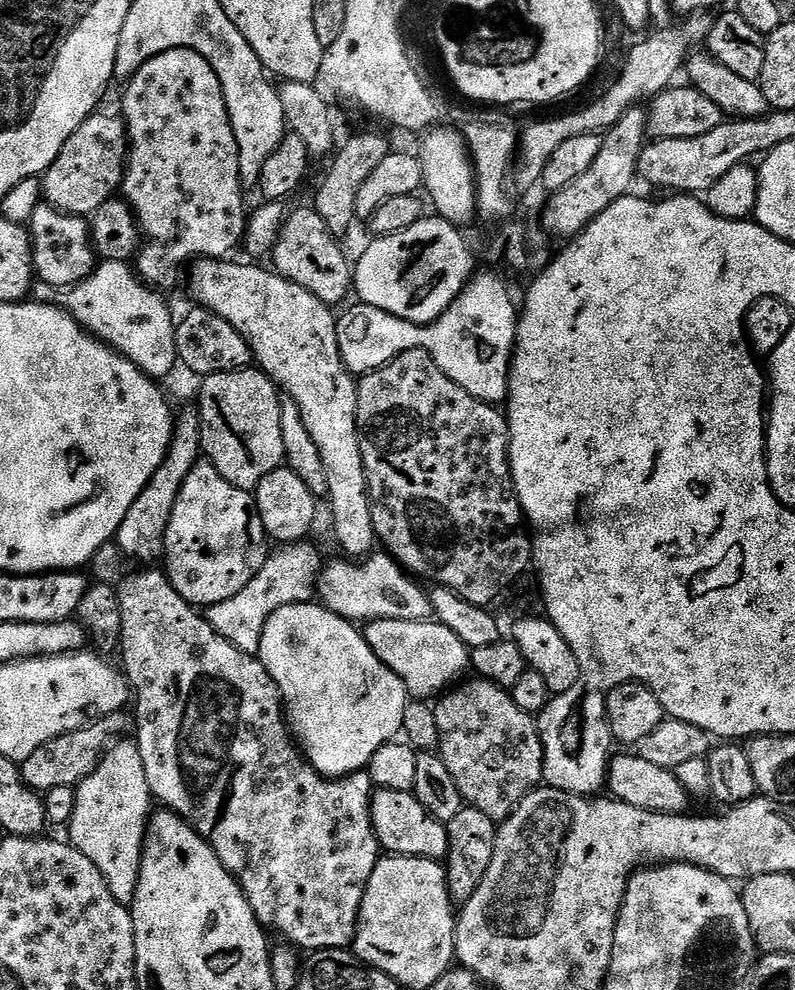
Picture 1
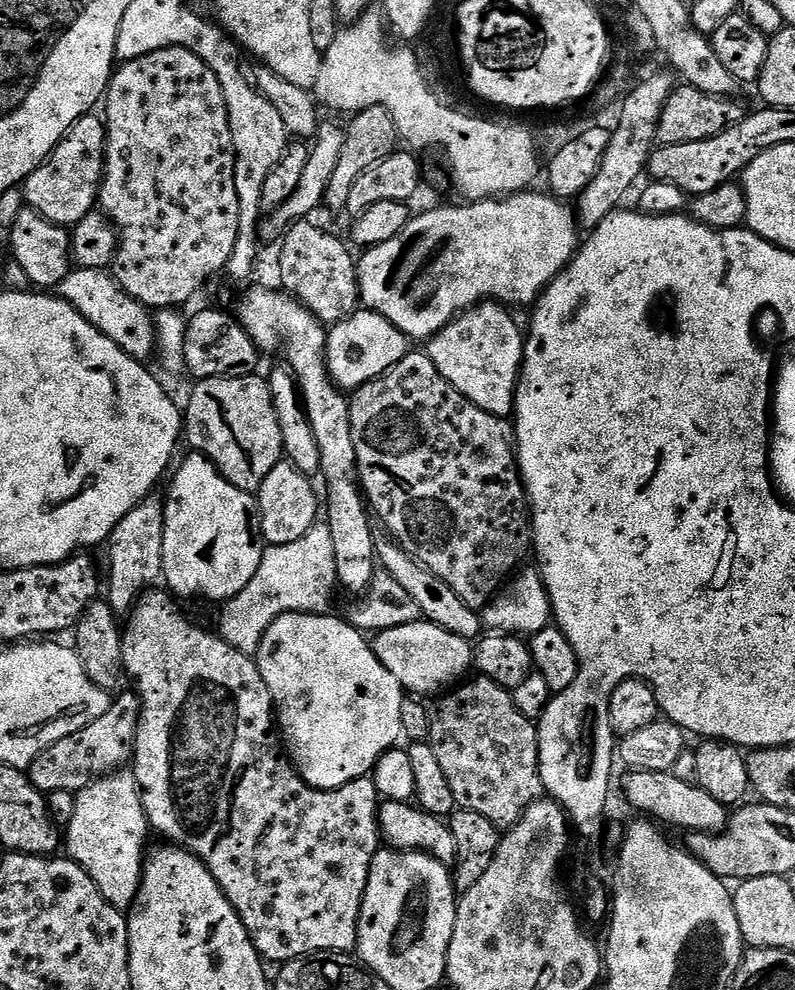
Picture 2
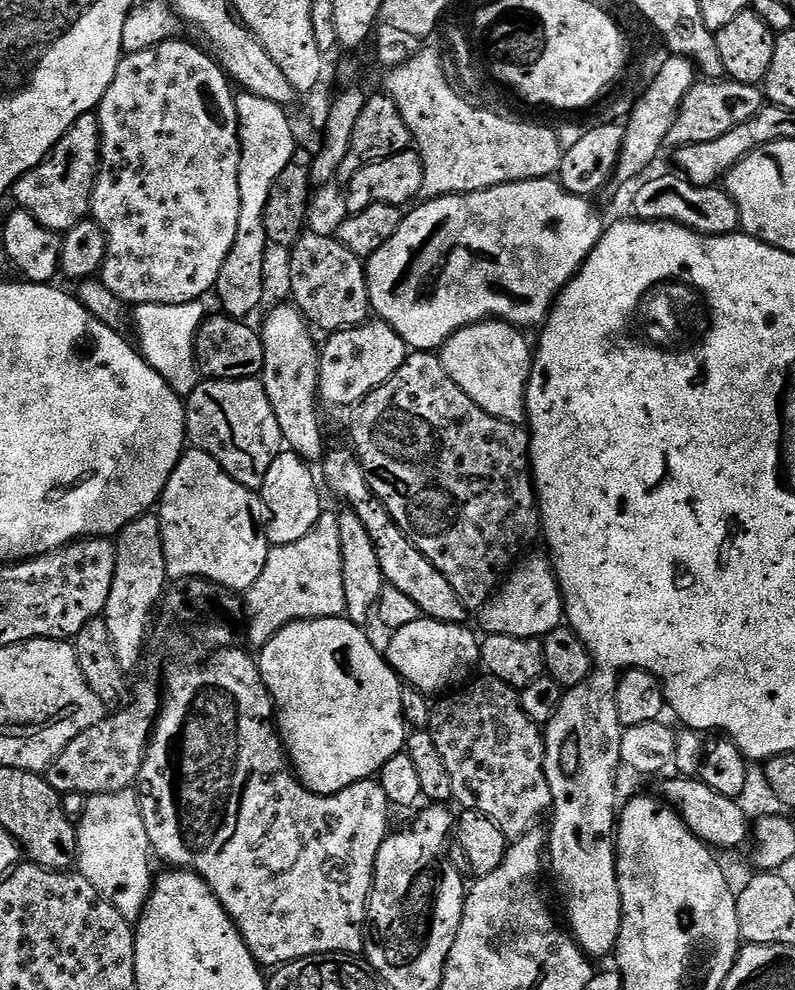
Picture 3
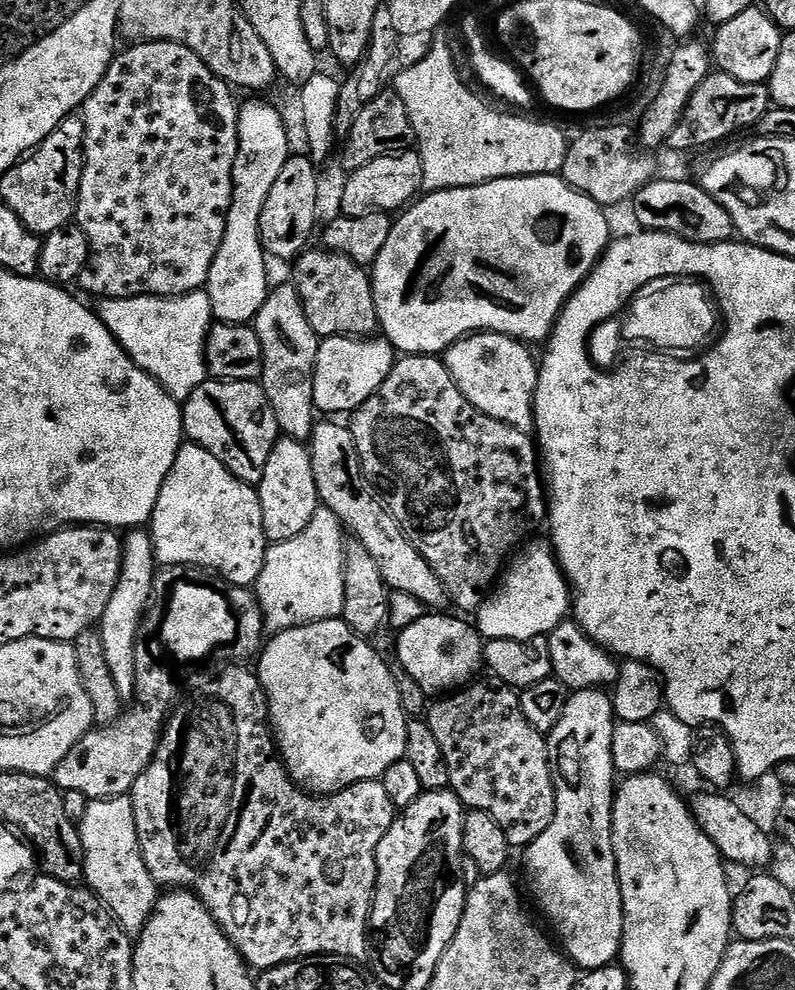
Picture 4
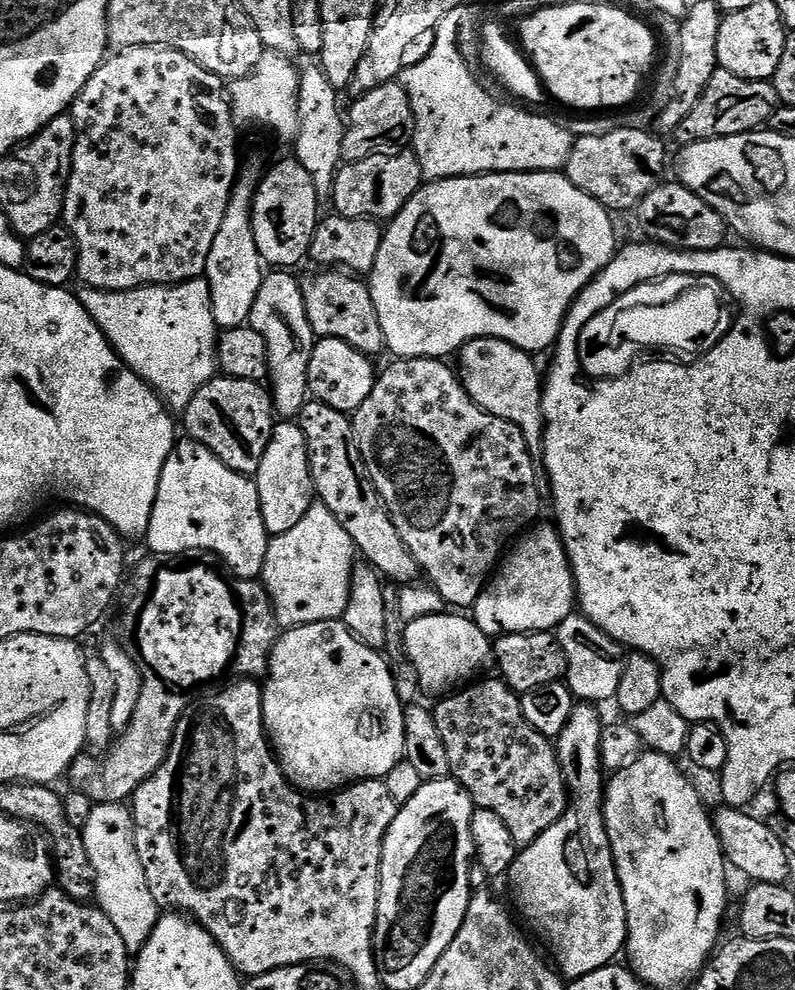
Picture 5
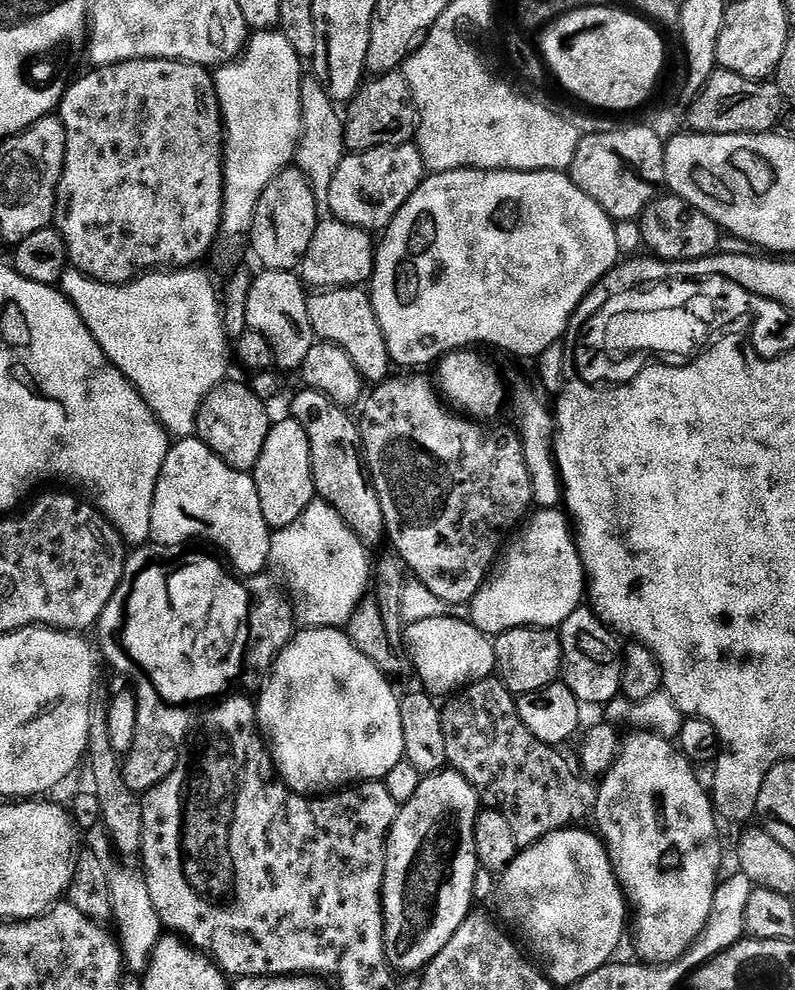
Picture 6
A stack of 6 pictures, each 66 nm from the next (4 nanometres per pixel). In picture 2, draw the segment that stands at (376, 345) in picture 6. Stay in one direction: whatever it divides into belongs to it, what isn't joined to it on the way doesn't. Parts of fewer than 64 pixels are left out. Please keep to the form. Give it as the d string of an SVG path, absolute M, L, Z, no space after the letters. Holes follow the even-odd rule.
M297 222L288 229L282 240L284 288L305 308L309 308L325 326L353 316L362 304L357 257L348 253L349 245L344 245L337 236L310 223Z

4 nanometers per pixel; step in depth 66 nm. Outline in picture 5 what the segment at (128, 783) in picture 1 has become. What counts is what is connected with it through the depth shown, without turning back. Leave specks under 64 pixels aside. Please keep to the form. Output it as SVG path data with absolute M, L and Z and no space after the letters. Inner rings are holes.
M96 804L82 823L82 835L90 866L94 866L96 879L95 903L104 911L106 918L114 922L114 930L122 942L126 942L129 954L135 954L146 946L146 938L160 921L162 909L150 894L150 882L146 882L146 870L138 859L136 827L132 821L132 809L119 804Z

